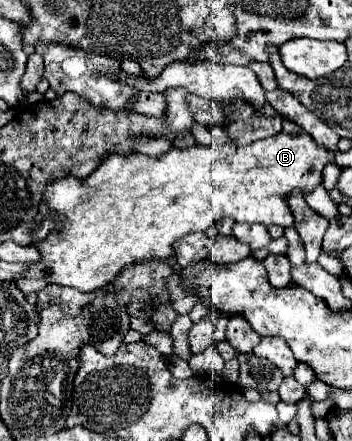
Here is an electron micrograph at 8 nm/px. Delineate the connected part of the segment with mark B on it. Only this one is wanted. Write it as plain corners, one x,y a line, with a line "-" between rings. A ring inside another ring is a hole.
283,120
283,132
281,132
281,134
277,134
277,136
273,136
273,138
265,138
265,140
255,140
255,142
251,142
249,146
235,146
235,144
221,144
221,146
219,146
219,144
211,144
209,148
205,148
205,146
201,146
201,144
195,144
195,146
189,148
189,150
171,148
167,154
163,154
163,156
159,156
159,158
149,158
149,156
139,154
139,152
133,154
133,156
117,156
117,154
111,154
111,156
107,156
107,158
101,162
101,166
99,166
87,180
75,180
75,176
67,176
67,178
63,178
63,180
53,182
53,184
45,190
45,204
41,206
41,218
53,214
53,216
61,218
61,220
65,222
65,226
63,226
59,232
53,232
53,236
45,238
45,242
33,244
33,246
41,252
43,260
37,262
37,264
31,264
31,266
29,266
29,276
17,280
17,286
21,288
23,294
39,292
39,290
43,290
47,284
69,286
69,288
77,288
77,290
81,290
81,292
95,292
97,288
103,288
105,284
113,282
113,278
115,278
125,266
129,266
129,264
139,264
139,262
155,260
155,258
157,258
157,260
169,258
169,256
173,254
173,242
175,242
175,240
179,240
179,238
183,238
183,236
187,236
187,234
191,234
191,232
203,232
203,230
207,230
213,222
217,222
217,220
221,220
221,218
231,218
231,220
235,220
235,222
247,222
247,224
261,222
261,224
265,224
265,226
267,226
267,224
279,224
279,226
287,228
287,226
293,224
293,216
291,216
291,212
289,212
289,208
287,208
287,204
285,204
287,194
289,194
291,190
295,190
295,188
299,188
299,190
309,190
309,192
311,192
315,186
319,186
321,180
323,180
323,166
325,166
327,162
331,162
331,160
333,160
333,154
327,152
325,148
317,146
317,144
313,142
313,138
311,138
307,132
303,132
303,128
299,128
297,124
293,124
291,120

